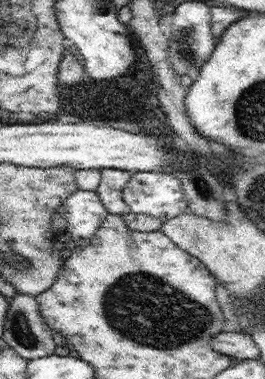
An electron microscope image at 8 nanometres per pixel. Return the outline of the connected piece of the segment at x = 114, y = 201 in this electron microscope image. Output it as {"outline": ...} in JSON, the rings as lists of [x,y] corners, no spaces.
{"outline":[[[98,170],[100,172],[100,184],[96,188],[96,194],[102,202],[102,206],[108,210],[108,214],[130,214],[128,206],[122,200],[122,190],[128,184],[132,172],[120,172],[120,170]]]}

